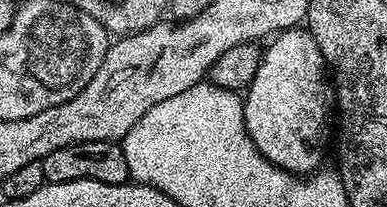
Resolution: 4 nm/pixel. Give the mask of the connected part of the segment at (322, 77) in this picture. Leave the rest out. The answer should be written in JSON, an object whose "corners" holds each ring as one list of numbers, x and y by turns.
{"corners":[[296,26,288,28,285,32,280,32,270,41,268,48,262,49,257,66,257,74,253,82,245,90,245,99,243,100,243,121,247,127,247,133,250,134,252,142,257,146,257,150,271,164,276,164,278,168,283,168,287,172,296,174,311,174,320,167,323,160,323,151,327,148,327,131,333,128,333,88,329,83,329,72,323,63,323,55,317,46,317,42,312,38,310,31]]}

